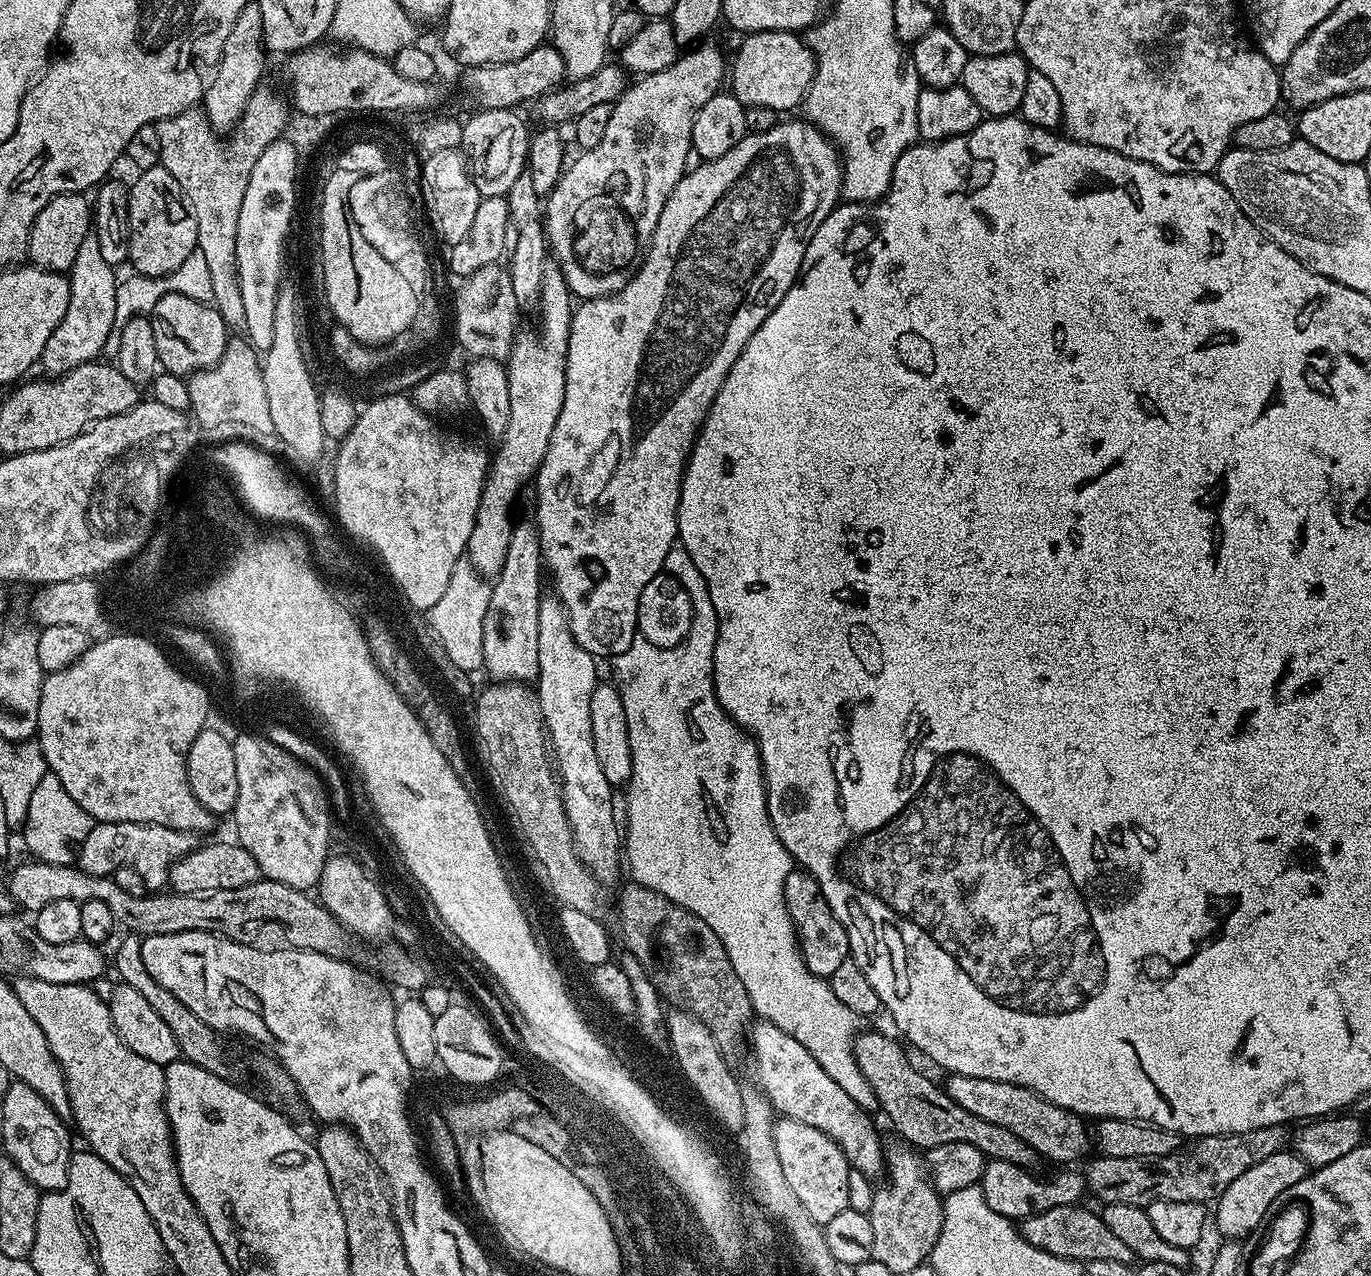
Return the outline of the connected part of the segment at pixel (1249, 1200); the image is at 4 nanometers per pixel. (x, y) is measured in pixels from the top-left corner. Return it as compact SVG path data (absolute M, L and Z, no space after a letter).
M1292 1150L1270 1154L1270 1158L1258 1162L1258 1166L1250 1166L1250 1170L1245 1170L1238 1179L1230 1182L1219 1200L1215 1201L1214 1224L1216 1220L1216 1228L1221 1232L1221 1237L1243 1241L1251 1232L1257 1231L1269 1219L1270 1202L1274 1202L1278 1194L1290 1190L1290 1186L1304 1179L1309 1171L1302 1157Z

